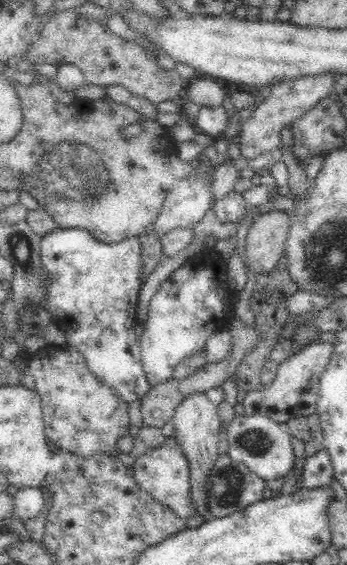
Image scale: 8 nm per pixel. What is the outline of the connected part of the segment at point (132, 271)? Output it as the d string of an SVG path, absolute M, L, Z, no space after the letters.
M56 227L41 236L40 256L45 270L49 272L49 295L45 309L52 314L52 321L67 333L68 346L77 347L85 357L88 367L96 377L111 385L125 403L143 399L151 386L143 372L140 355L140 340L135 334L137 305L139 305L139 264L141 245L136 236L106 244L97 241L88 231Z

